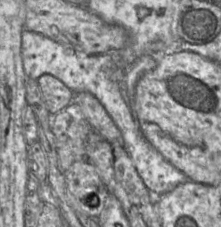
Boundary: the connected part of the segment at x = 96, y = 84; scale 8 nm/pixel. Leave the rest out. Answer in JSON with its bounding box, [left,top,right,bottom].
[21,28,189,196]

